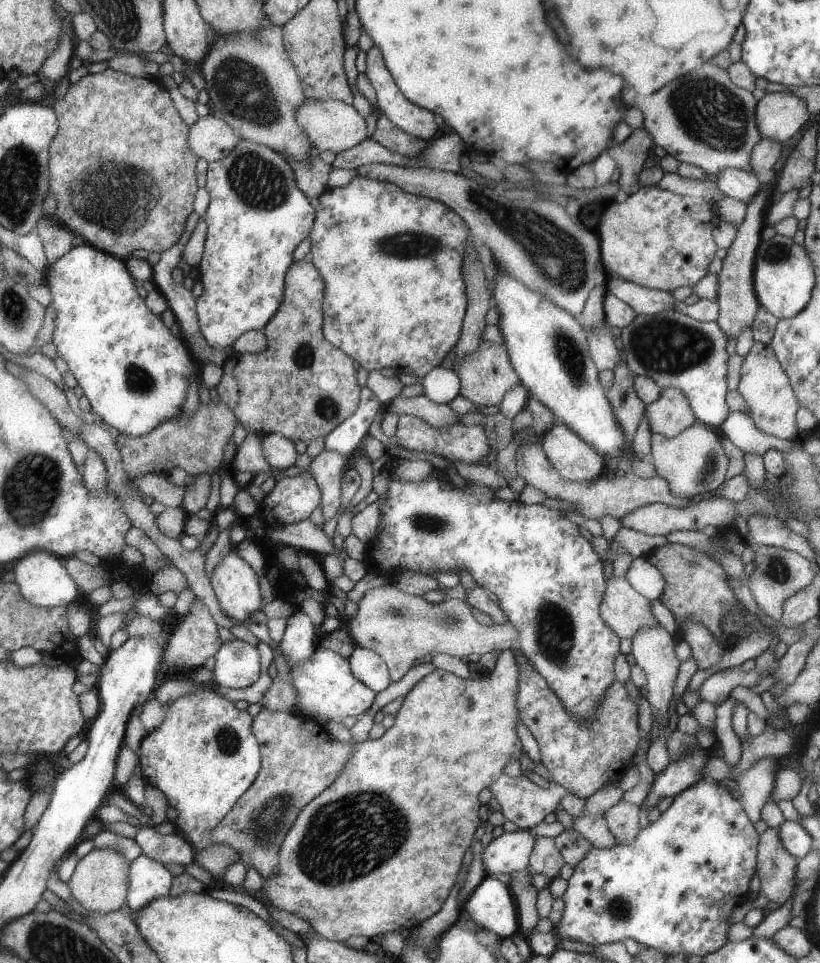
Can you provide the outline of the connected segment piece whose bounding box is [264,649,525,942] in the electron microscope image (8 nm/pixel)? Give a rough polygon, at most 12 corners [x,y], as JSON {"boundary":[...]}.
{"boundary":[[435,669],[300,811],[272,907],[345,942],[439,912],[521,672]]}

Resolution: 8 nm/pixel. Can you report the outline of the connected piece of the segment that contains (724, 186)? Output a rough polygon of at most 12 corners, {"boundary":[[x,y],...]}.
{"boundary":[[728,167],[717,174],[724,196],[746,204],[761,189],[752,170]]}

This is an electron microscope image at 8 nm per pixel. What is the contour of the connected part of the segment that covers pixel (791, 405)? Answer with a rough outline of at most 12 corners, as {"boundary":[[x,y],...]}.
{"boundary":[[755,342],[737,390],[756,428],[796,440],[801,406],[773,348]]}

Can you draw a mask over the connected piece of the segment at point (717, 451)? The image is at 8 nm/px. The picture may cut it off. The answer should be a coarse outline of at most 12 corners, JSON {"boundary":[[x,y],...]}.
{"boundary":[[696,423],[654,433],[649,460],[675,497],[727,480],[721,438]]}

